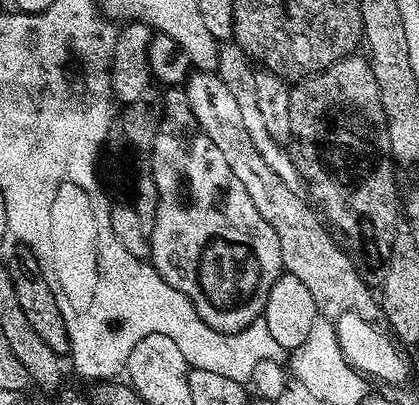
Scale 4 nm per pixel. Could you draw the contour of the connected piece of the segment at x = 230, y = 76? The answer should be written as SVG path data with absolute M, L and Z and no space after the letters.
M224 42L216 50L215 73L226 84L231 96L235 97L240 115L243 117L243 124L246 125L247 133L250 134L255 149L258 150L259 154L262 154L263 161L270 166L270 169L274 170L275 174L278 174L279 178L282 178L283 183L289 190L303 197L306 192L304 179L298 170L293 153L281 141L275 140L270 134L270 130L266 130L264 119L258 107L258 97L254 91L257 69L254 67L253 61L249 60L248 55L236 43Z

